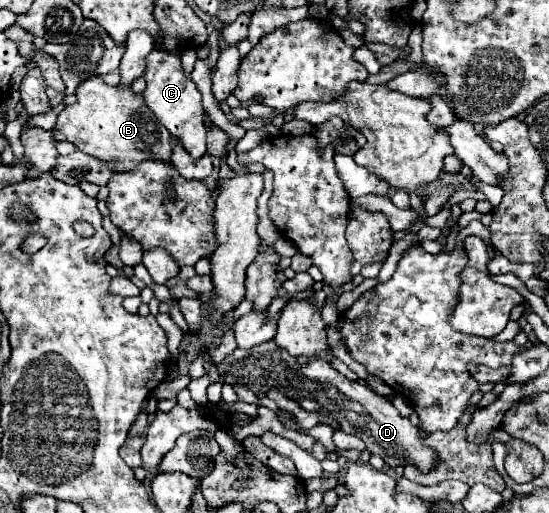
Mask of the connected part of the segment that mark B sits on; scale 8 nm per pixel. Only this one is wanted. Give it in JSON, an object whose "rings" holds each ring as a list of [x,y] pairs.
{"rings":[[[90,77],[78,87],[76,97],[78,101],[74,105],[68,105],[58,113],[54,127],[56,141],[74,143],[86,155],[108,163],[114,173],[128,173],[146,159],[170,163],[172,135],[156,121],[142,95],[132,93],[132,89],[110,87],[102,81],[102,77]]]}

